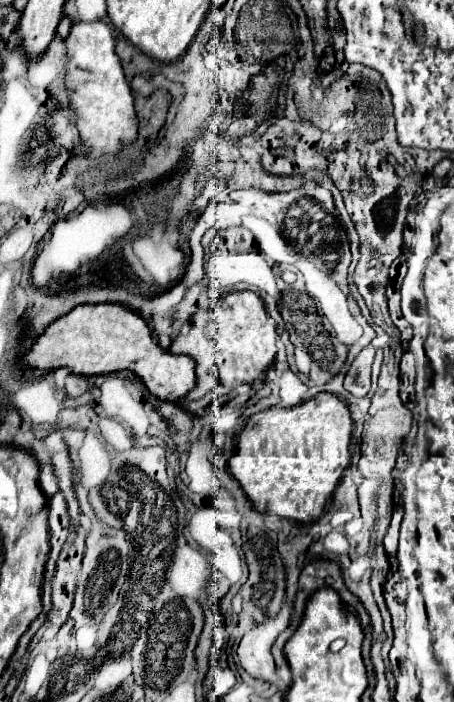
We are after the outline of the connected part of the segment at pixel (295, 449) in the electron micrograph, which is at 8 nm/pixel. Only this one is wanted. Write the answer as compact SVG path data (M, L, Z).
M318 393L310 401L304 401L296 407L270 407L248 419L238 437L236 455L228 461L230 473L238 479L240 487L260 513L274 513L300 523L314 523L324 513L344 469L350 465L352 427L354 421L348 405L334 393Z

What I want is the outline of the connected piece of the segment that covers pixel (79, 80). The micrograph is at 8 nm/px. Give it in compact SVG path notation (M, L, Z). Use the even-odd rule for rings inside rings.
M76 21L66 39L68 49L68 73L66 87L70 89L72 107L78 115L78 131L82 143L92 155L116 153L126 143L136 139L138 119L134 113L134 99L130 95L130 85L124 79L120 59L114 53L112 27L106 21L84 23Z

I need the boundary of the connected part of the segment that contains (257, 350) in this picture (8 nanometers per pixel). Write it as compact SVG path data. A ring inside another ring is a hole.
M232 291L220 297L208 315L206 333L218 349L216 365L220 371L220 383L226 387L238 387L262 379L278 351L278 331L274 323L270 323L264 301L252 291Z

